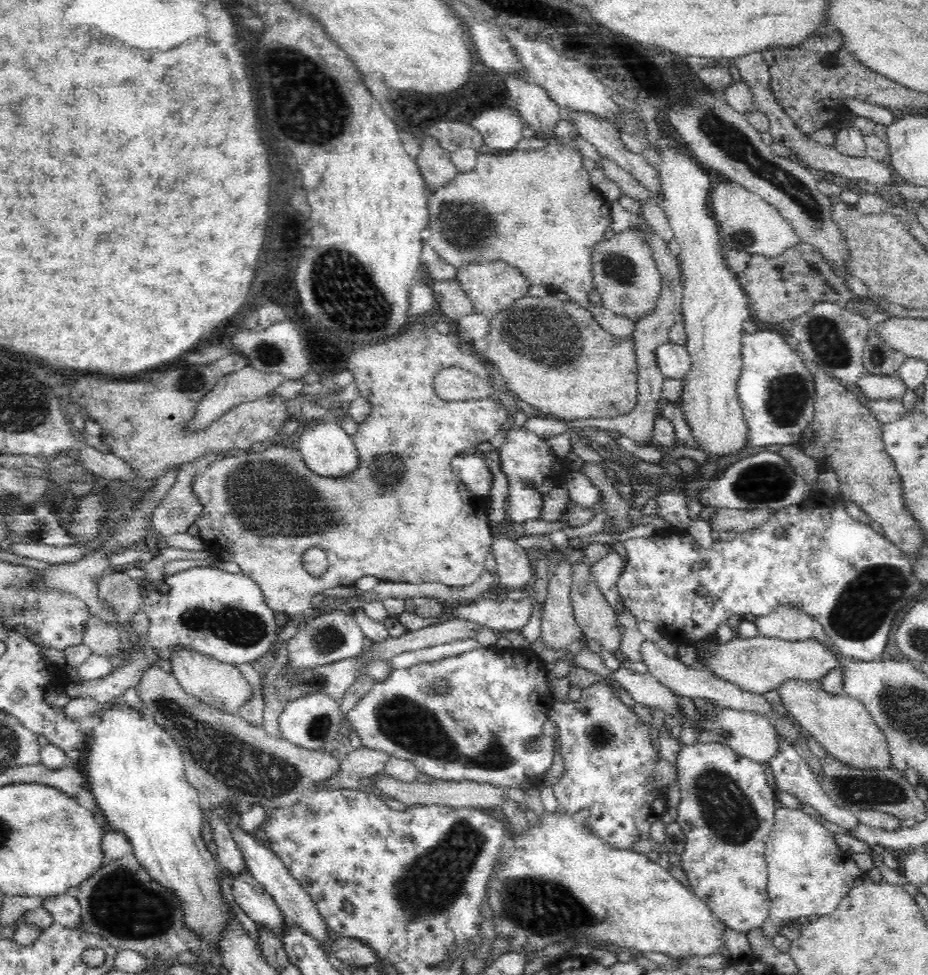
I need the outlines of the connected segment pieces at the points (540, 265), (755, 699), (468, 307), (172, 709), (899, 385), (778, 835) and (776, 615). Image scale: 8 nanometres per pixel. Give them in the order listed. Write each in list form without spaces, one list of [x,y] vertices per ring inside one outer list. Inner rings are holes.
[[[554,144],[539,150],[513,150],[508,156],[478,154],[475,167],[458,173],[446,186],[428,194],[428,245],[442,260],[452,266],[464,262],[503,260],[515,266],[531,284],[540,284],[552,291],[566,292],[572,301],[587,308],[602,329],[616,339],[633,341],[634,320],[614,314],[594,297],[592,249],[602,241],[606,230],[612,229],[613,213],[603,195],[592,186],[584,169],[585,157],[569,144]]]
[[[644,641],[640,646],[640,655],[642,655],[642,661],[649,668],[649,673],[656,677],[660,683],[664,684],[672,693],[689,699],[704,698],[710,701],[714,701],[717,706],[722,706],[726,709],[739,710],[751,710],[758,714],[763,714],[770,719],[770,722],[775,726],[777,734],[780,736],[786,736],[788,740],[795,746],[798,743],[805,743],[806,740],[802,738],[802,734],[796,730],[795,720],[786,713],[781,707],[773,707],[762,697],[756,694],[742,691],[736,684],[727,682],[718,678],[712,671],[698,668],[697,666],[688,667],[684,665],[676,657],[670,657],[664,653],[654,641]],[[786,717],[790,718],[790,721],[786,721]]]
[[[455,278],[449,280],[436,279],[428,282],[433,288],[433,295],[438,302],[440,312],[446,316],[451,316],[453,322],[461,316],[474,312],[473,302]]]
[[[157,662],[146,664],[142,670],[142,678],[136,686],[144,708],[148,708],[158,724],[164,727],[180,745],[185,762],[185,775],[188,782],[199,791],[201,799],[205,799],[212,807],[218,808],[226,798],[242,804],[256,803],[265,806],[269,811],[294,806],[300,797],[312,789],[317,783],[336,774],[340,768],[339,759],[330,755],[326,749],[306,750],[293,745],[279,736],[273,737],[264,731],[264,727],[252,725],[239,713],[230,714],[218,710],[197,697],[188,695],[177,682],[173,672],[164,671]]]
[[[898,373],[891,375],[862,375],[856,382],[857,386],[870,401],[900,399],[907,388]]]
[[[780,807],[775,812],[773,832],[765,848],[767,860],[767,891],[772,903],[767,921],[762,928],[768,938],[775,939],[780,922],[794,923],[801,916],[826,916],[832,914],[843,898],[856,886],[868,880],[868,871],[861,869],[854,859],[840,849],[836,843],[835,833],[830,832],[816,817],[812,817],[801,808]]]
[[[780,604],[771,614],[758,617],[755,624],[759,634],[768,638],[798,641],[816,636],[828,639],[824,628],[812,615],[792,604]]]

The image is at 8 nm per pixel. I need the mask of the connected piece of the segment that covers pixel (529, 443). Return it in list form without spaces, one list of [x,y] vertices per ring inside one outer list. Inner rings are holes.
[[[511,427],[506,434],[505,443],[499,448],[501,469],[509,480],[508,498],[506,501],[506,515],[513,522],[526,522],[535,518],[540,518],[542,512],[542,502],[544,494],[550,492],[558,482],[566,480],[570,468],[562,474],[557,474],[552,469],[556,464],[557,457],[551,453],[548,443],[541,439],[534,432],[527,429]]]

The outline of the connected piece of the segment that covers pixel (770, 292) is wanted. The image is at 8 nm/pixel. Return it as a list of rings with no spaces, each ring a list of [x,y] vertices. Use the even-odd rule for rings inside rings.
[[[800,243],[776,257],[752,254],[746,270],[737,274],[745,295],[749,298],[748,306],[758,320],[762,322],[784,322],[798,318],[804,312],[812,310],[819,302],[844,305],[853,292],[844,284],[844,277],[838,276],[832,266],[822,257],[821,252],[811,244]]]

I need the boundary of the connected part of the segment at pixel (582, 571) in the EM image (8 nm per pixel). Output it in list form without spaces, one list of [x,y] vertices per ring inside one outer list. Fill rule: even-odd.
[[[593,542],[587,548],[584,548],[584,554],[586,558],[580,564],[573,565],[572,578],[572,594],[570,594],[571,604],[574,608],[574,615],[576,617],[576,623],[582,628],[583,634],[587,639],[594,638],[600,642],[601,646],[618,657],[623,634],[618,630],[618,617],[613,612],[613,608],[608,605],[608,601],[604,599],[604,596],[600,593],[598,586],[591,580],[590,568],[598,561],[609,554],[609,546],[600,542]]]

